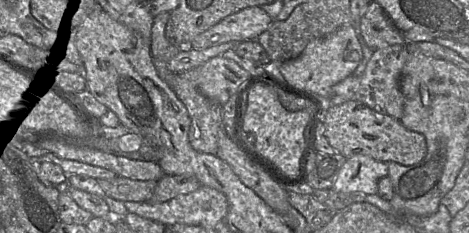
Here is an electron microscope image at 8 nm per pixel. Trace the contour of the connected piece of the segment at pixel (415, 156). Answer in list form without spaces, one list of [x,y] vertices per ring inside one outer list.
[[[346,101],[329,107],[323,117],[324,135],[331,147],[346,158],[369,155],[384,163],[396,162],[404,166],[419,163],[427,153],[425,136],[408,130],[400,120],[384,115],[358,101]]]

